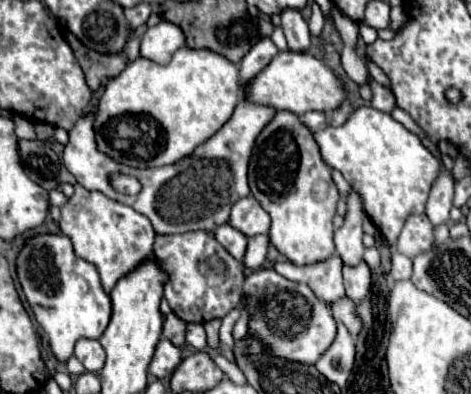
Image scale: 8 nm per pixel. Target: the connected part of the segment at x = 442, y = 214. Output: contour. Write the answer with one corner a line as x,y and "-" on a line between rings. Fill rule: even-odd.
442,168
442,176
434,182
428,204
426,204
426,216
430,218
432,226
450,222
452,198
454,198
454,180
450,178
450,172

